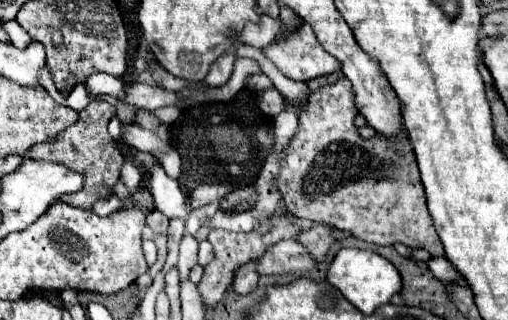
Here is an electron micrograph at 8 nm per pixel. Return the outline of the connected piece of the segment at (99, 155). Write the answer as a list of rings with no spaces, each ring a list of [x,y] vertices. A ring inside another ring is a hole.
[[[93,101],[89,103],[81,115],[79,121],[63,131],[63,135],[57,135],[49,143],[37,143],[27,151],[29,159],[47,159],[47,161],[57,161],[67,167],[73,167],[73,171],[81,171],[85,175],[85,187],[77,193],[63,195],[61,201],[65,201],[71,207],[81,207],[81,209],[91,209],[91,205],[97,199],[109,197],[113,193],[113,185],[119,181],[119,169],[123,165],[123,155],[121,151],[113,145],[113,139],[107,131],[107,121],[115,115],[115,107],[107,101]]]

